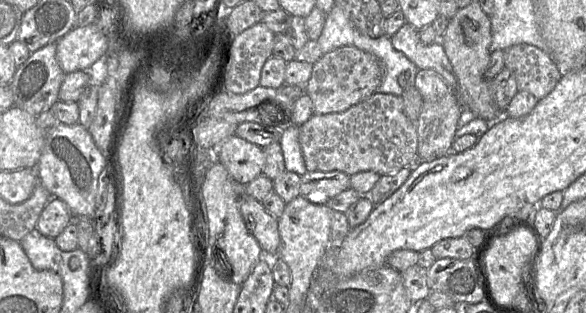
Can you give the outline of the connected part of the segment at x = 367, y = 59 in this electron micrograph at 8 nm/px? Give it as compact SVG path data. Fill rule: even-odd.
M342 46L321 56L313 64L305 93L313 103L313 114L337 113L349 109L377 93L385 75L382 63L372 54L354 46Z

